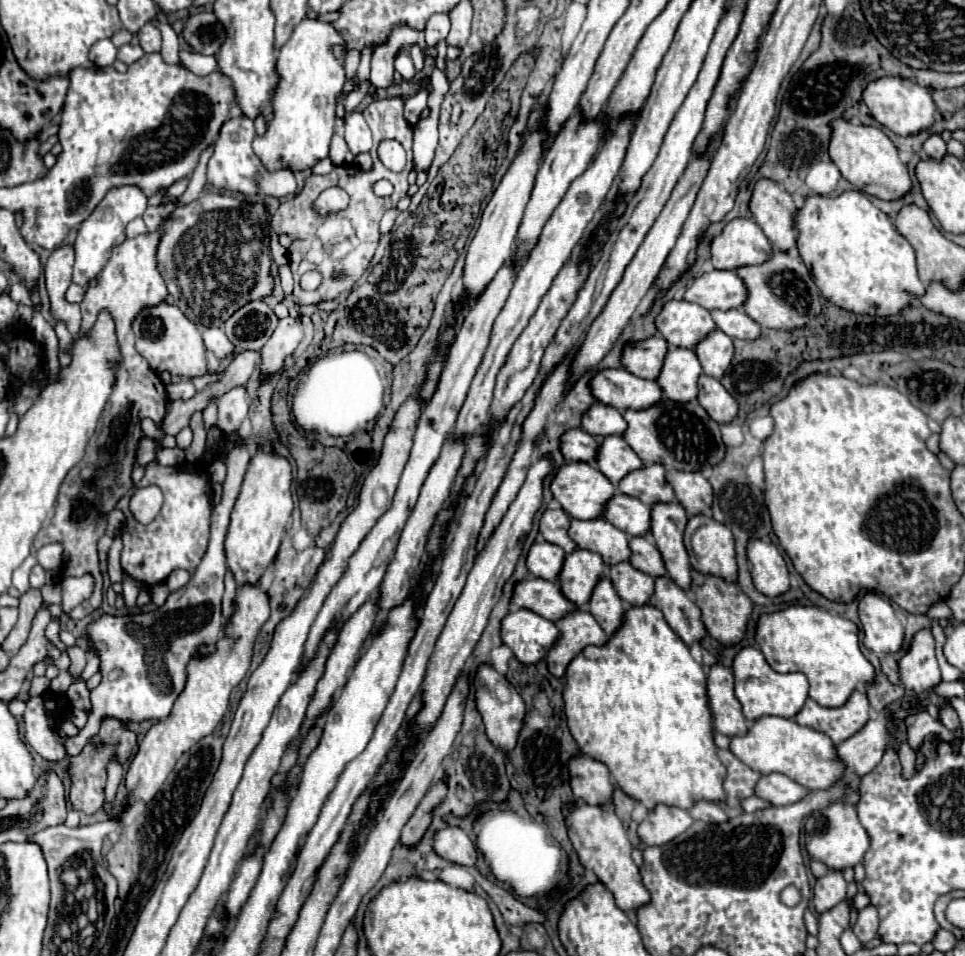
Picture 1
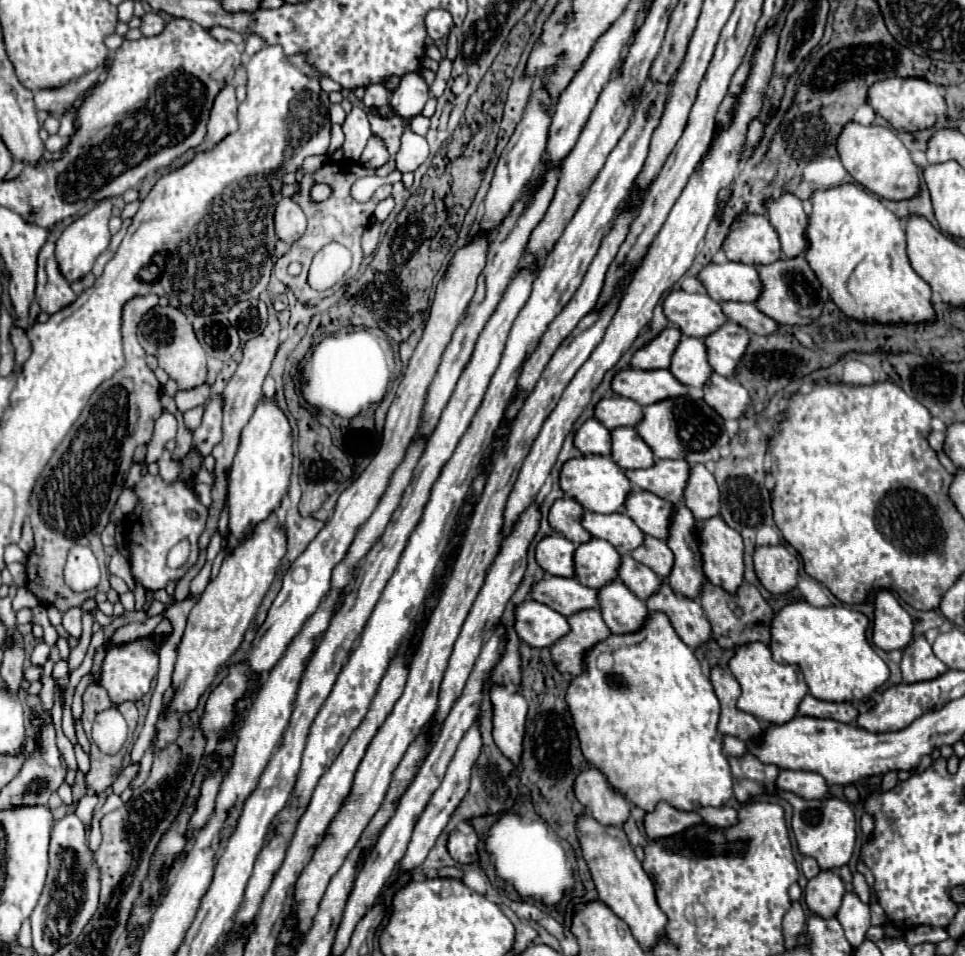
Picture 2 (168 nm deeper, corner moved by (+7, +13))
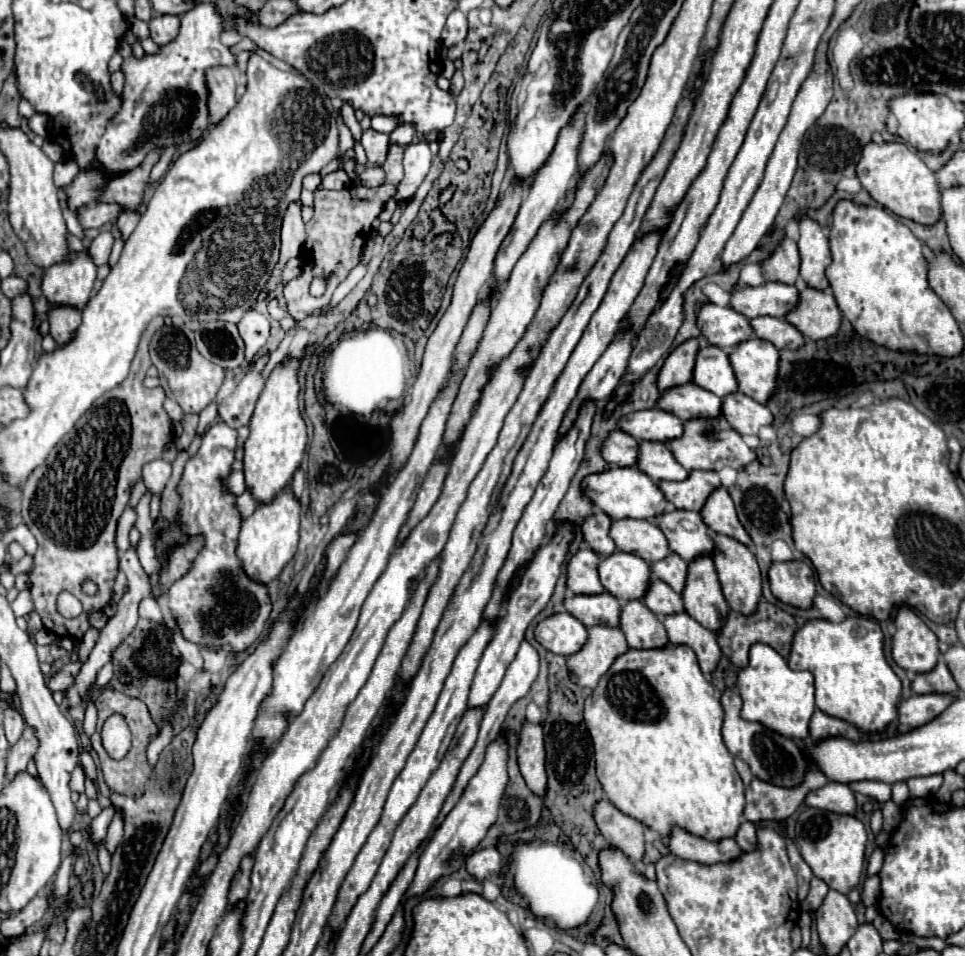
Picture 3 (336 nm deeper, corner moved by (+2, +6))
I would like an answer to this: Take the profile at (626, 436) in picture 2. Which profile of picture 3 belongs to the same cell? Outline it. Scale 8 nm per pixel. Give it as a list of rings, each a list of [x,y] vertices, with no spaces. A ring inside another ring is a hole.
[[[640,442],[640,454],[636,468],[644,472],[654,482],[658,480],[684,480],[688,476],[686,468],[682,468],[668,446],[664,442]]]

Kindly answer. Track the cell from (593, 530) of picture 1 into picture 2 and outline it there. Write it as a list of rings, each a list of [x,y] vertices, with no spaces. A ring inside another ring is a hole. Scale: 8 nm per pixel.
[[[585,511],[581,523],[593,537],[609,541],[621,555],[629,555],[645,541],[645,533],[625,513],[599,515],[593,511]]]

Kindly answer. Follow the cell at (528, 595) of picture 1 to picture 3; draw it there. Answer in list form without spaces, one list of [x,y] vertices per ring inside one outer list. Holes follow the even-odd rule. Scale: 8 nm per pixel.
[[[608,592],[568,594],[564,598],[564,608],[584,626],[618,626],[620,620],[620,602]]]

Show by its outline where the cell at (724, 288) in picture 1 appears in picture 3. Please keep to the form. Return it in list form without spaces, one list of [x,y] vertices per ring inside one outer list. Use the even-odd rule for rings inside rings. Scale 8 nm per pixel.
[[[764,282],[760,286],[734,286],[730,306],[746,318],[776,316],[784,318],[798,304],[798,288],[782,282]]]

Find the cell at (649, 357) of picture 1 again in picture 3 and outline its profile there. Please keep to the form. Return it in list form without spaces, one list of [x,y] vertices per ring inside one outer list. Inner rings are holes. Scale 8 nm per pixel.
[[[690,338],[682,342],[678,348],[674,348],[658,372],[656,386],[660,390],[666,390],[672,386],[692,382],[692,368],[694,368],[694,358],[698,348],[700,348],[700,342],[696,338]]]

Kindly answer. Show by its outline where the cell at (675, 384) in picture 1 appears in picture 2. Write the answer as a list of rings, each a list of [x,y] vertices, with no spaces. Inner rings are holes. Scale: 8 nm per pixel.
[[[683,337],[669,371],[681,383],[687,383],[687,387],[703,387],[713,373],[713,367],[707,361],[705,341],[697,337]]]

